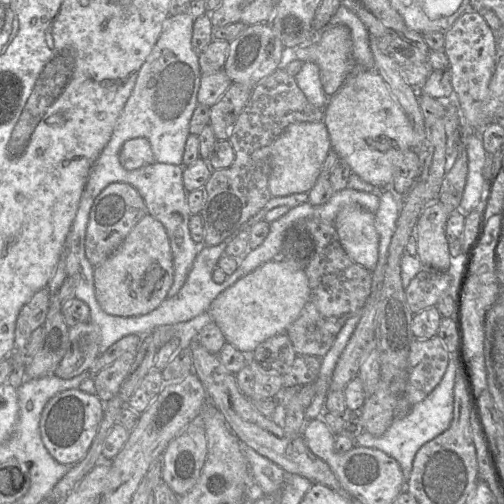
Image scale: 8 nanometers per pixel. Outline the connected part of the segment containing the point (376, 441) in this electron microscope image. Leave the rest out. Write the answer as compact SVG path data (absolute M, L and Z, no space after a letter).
M450 353L448 366L440 383L422 401L413 405L408 415L402 419L394 419L388 430L380 437L375 437L368 432L362 432L354 439L355 446L376 448L394 458L401 467L405 479L405 489L418 450L425 443L445 432L451 424L453 418L453 389L456 371L455 354Z

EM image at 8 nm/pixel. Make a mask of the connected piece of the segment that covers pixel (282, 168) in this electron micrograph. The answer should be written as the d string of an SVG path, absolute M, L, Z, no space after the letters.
M323 121L290 124L271 146L271 172L268 180L271 195L308 193L320 175L320 168L330 149L329 133Z

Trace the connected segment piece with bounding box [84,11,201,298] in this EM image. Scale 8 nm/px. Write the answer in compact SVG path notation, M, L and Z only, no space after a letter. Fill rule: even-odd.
M188 11L173 16L169 15L166 19L155 46L139 70L133 90L124 105L108 142L92 165L84 188L85 192L95 193L95 198L106 186L114 182L128 183L139 192L147 207L147 213L162 223L169 237L173 256L174 280L168 291L168 298L175 296L185 283L200 247L190 235L189 218L192 213L188 207L188 192L184 188L182 178L184 147L190 134L190 120L198 105L197 93L201 80L198 55L193 50L191 42L193 22L194 19ZM137 137L146 138L149 141L155 161L135 170L126 170L119 161L119 151L125 141Z

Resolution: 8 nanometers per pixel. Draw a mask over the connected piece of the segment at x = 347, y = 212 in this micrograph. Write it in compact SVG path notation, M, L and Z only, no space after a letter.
M347 205L337 213L333 224L347 255L372 272L379 256L375 214L357 205Z

